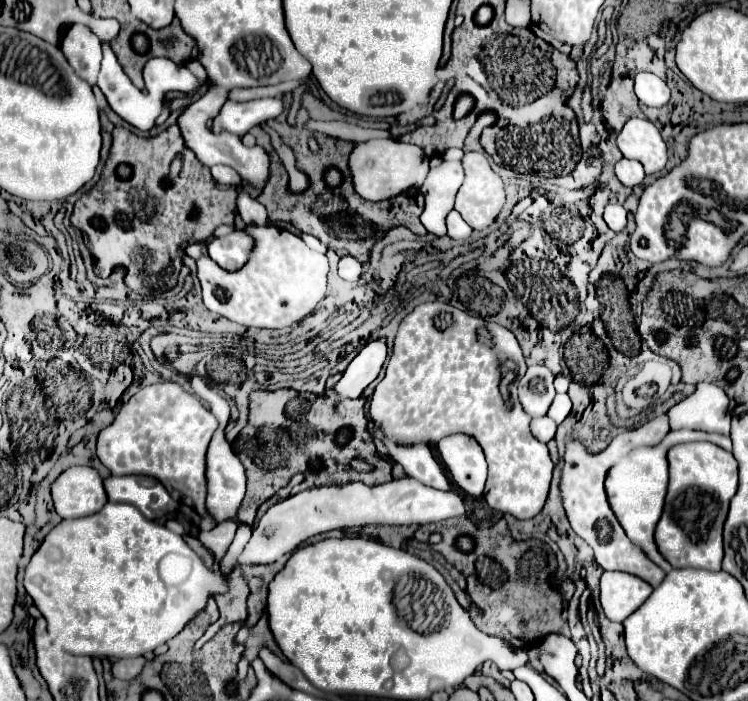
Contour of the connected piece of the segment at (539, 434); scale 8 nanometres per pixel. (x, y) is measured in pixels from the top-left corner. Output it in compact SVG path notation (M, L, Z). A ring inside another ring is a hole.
M543 416L543 418L533 418L531 422L531 432L537 440L541 442L549 442L551 438L555 438L555 432L557 432L557 424L549 418L549 416Z

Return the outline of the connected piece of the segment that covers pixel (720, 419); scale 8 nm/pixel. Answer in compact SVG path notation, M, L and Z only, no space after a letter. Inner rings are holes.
M711 382L697 384L697 390L669 410L671 430L691 428L703 432L730 434L732 413L729 396Z

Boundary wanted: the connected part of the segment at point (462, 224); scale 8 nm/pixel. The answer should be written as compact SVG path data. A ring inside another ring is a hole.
M453 210L453 212L447 216L447 234L449 234L453 240L467 240L467 238L473 234L473 230L471 230L471 226L461 218L461 214Z

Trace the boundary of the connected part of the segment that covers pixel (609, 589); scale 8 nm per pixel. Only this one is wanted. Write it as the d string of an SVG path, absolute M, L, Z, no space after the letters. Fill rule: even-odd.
M603 572L601 576L601 606L611 622L623 622L651 596L651 592L651 584L631 574Z

